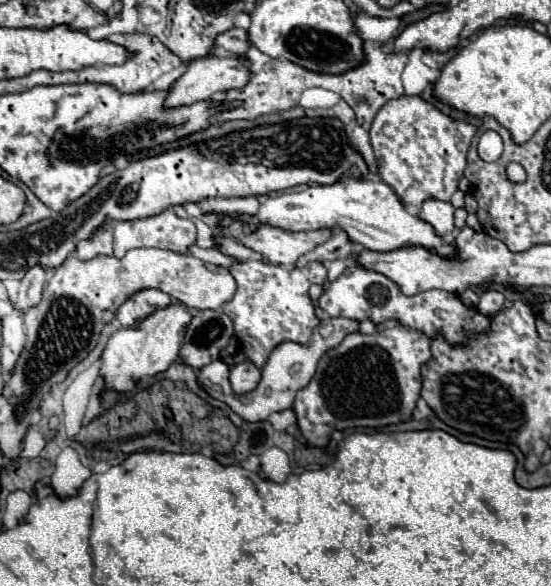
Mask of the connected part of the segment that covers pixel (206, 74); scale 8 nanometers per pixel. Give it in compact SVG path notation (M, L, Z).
M241 55L193 59L191 65L187 67L187 71L169 89L169 97L165 99L165 105L167 107L179 107L179 105L191 105L191 103L197 103L197 101L205 101L217 91L229 91L229 89L245 87L249 77L251 77L251 71L249 71L249 67L243 65Z

